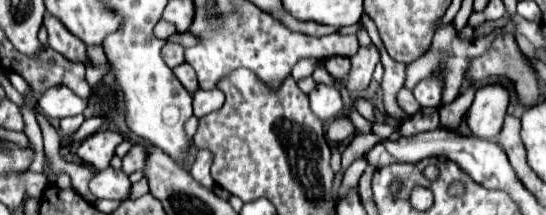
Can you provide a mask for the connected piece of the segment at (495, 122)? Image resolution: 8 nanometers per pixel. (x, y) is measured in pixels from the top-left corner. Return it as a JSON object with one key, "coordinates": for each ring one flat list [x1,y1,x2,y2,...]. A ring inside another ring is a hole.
{"coordinates":[[484,86,476,90,474,102,466,112,466,124,478,138,494,140,502,128,510,94,502,86]]}

